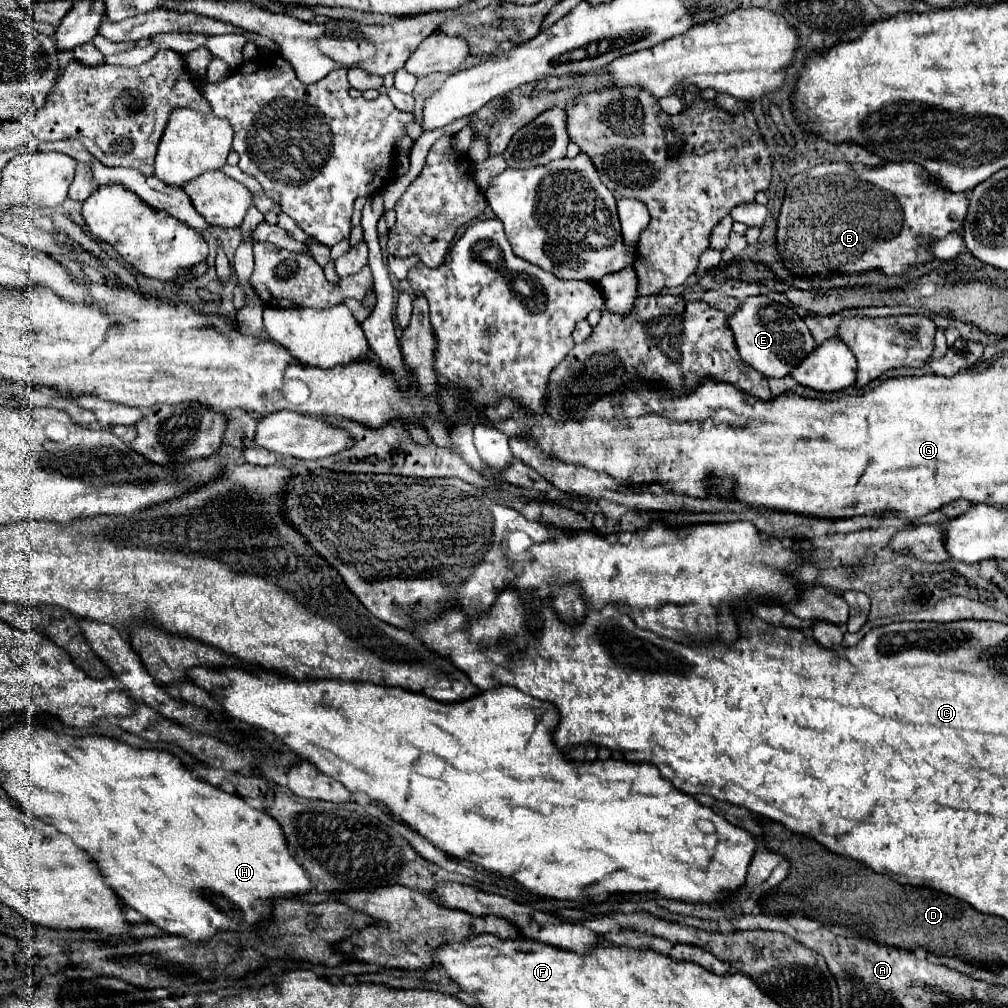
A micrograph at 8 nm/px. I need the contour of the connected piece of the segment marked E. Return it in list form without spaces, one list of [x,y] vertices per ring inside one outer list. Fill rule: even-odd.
[[[767,296],[745,298],[741,308],[729,318],[729,326],[745,364],[769,378],[787,376],[805,358],[805,354],[815,348],[815,342],[803,318],[789,306],[779,304]]]

